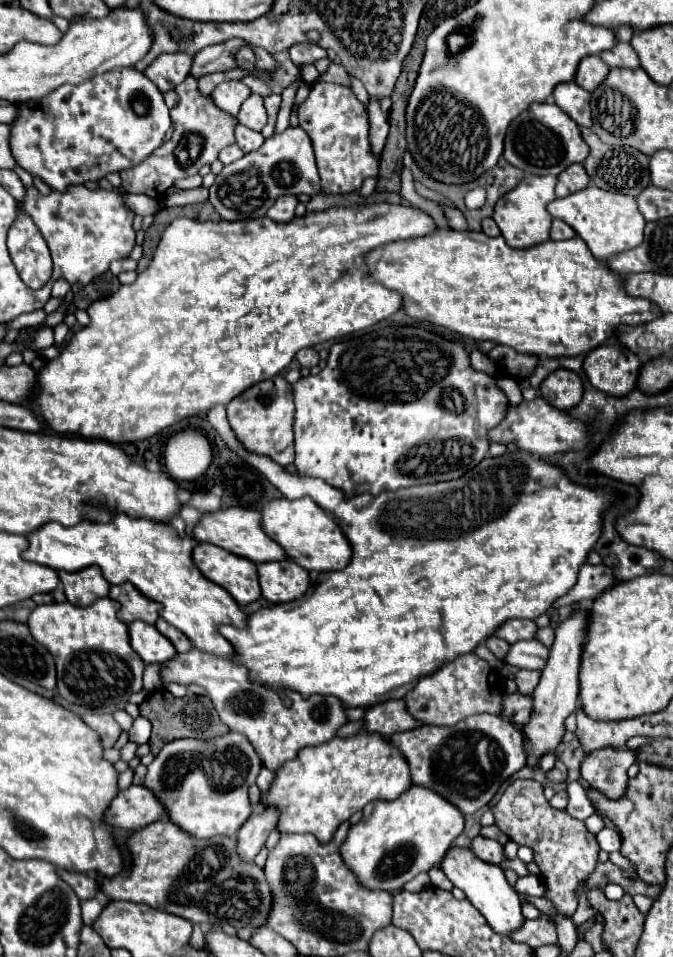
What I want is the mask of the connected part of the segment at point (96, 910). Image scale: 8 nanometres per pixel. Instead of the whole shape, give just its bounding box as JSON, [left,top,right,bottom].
[81,899,103,927]

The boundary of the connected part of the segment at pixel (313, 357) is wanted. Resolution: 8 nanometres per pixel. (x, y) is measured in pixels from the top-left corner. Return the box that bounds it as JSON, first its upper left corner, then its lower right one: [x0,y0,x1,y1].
[297,349,319,369]

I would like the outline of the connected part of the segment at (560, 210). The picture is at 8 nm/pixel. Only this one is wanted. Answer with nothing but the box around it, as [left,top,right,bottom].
[547,187,645,259]

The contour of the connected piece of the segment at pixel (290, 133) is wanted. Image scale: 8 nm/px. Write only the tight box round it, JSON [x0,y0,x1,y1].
[209,127,321,221]

